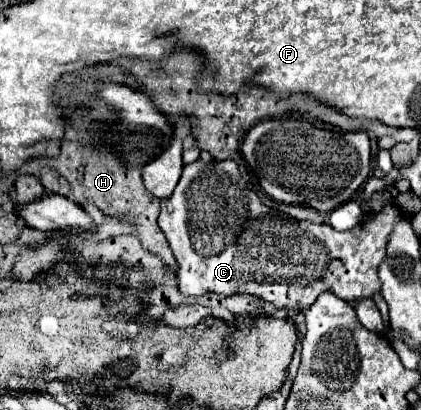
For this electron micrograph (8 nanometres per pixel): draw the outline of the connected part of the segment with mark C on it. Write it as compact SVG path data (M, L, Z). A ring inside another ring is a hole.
M201 159L199 161L193 161L189 165L183 165L183 173L181 173L181 179L175 187L175 191L171 193L171 197L167 199L161 199L161 213L159 213L159 227L161 231L165 233L167 241L169 241L169 247L173 249L173 255L177 259L177 265L179 265L179 289L181 293L185 295L201 295L205 291L211 291L211 293L219 293L219 295L233 295L233 293L251 293L251 295L257 295L257 297L263 297L265 301L273 303L275 307L287 307L287 309L295 309L299 307L301 311L307 311L311 307L311 303L315 301L317 295L321 295L323 291L331 289L337 297L345 299L347 303L353 303L355 299L365 299L365 297L373 297L373 293L377 293L381 289L381 281L377 277L377 267L381 263L381 259L385 257L385 245L387 245L387 235L391 233L395 221L401 217L401 209L399 207L387 207L385 211L381 211L377 217L365 217L359 225L355 225L353 229L349 231L337 231L333 229L331 225L327 223L311 223L311 221L295 221L279 211L273 211L271 207L267 207L263 201L259 201L257 193L253 189L247 187L245 179L241 177L239 173L239 167L235 161L209 161L209 163L203 163Z

